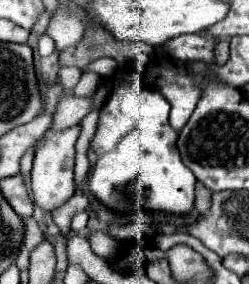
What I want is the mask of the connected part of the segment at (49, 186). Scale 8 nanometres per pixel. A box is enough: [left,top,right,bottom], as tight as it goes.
[31,125,81,213]

